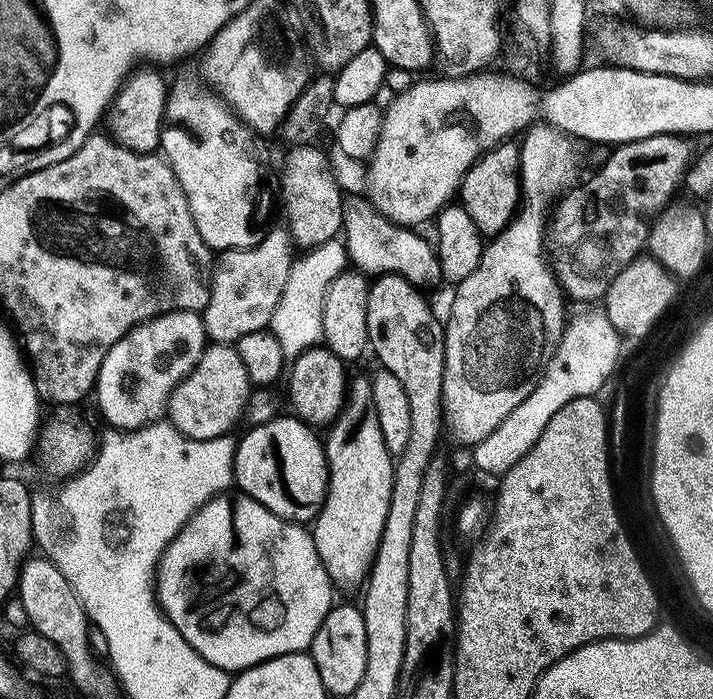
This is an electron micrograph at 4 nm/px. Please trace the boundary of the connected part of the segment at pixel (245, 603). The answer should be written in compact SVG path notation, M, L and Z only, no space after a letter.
M231 491L221 492L219 496L204 500L200 509L188 519L186 526L182 526L179 534L168 543L160 556L160 563L156 565L156 598L160 602L164 617L176 627L182 638L186 638L186 642L190 642L190 646L194 646L194 650L202 658L206 658L206 662L218 666L223 672L239 674L245 668L253 668L255 664L260 664L263 660L273 660L275 656L285 656L291 652L308 652L314 634L318 634L318 626L322 626L322 618L326 618L326 614L334 606L334 585L326 574L326 566L322 566L322 558L318 558L314 538L307 527L275 516L270 510L266 510L266 506L260 505L250 496L232 495Z

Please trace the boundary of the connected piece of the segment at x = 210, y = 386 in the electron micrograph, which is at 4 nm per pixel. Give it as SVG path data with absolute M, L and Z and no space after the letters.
M209 343L194 368L190 370L190 374L186 374L186 378L182 378L182 382L178 382L178 386L170 394L166 419L179 432L195 440L209 440L210 438L227 436L233 431L231 428L236 423L237 425L241 423L249 393L250 381L246 374L246 366L240 355L237 354L235 347L231 344Z

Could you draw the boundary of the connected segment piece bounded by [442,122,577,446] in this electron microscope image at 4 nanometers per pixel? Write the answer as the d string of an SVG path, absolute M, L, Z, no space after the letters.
M547 122L537 123L523 133L524 144L519 145L520 150L520 187L522 189L522 203L517 211L516 217L501 230L498 235L491 237L484 245L484 253L478 262L478 270L470 274L461 284L455 285L454 310L450 310L448 319L444 324L444 377L442 378L442 402L444 403L444 423L443 427L460 444L475 446L481 444L486 437L494 434L498 426L510 415L516 407L534 390L534 386L540 381L540 375L548 367L550 358L560 341L560 335L564 333L566 315L564 316L565 297L560 290L560 283L554 278L552 269L548 263L546 255L546 221L550 216L550 201L559 197L565 191L568 179L572 176L572 171L576 168L576 148L573 137L563 133L558 128L553 128Z

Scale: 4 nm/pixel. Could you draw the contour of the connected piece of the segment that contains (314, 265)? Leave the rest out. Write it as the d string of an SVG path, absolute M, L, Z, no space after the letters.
M340 238L322 242L293 259L289 280L282 290L270 325L274 338L278 338L278 346L282 346L284 357L294 358L323 341L322 302L326 298L326 286L330 286L330 282L338 278L338 274L345 271L349 264L347 250Z

